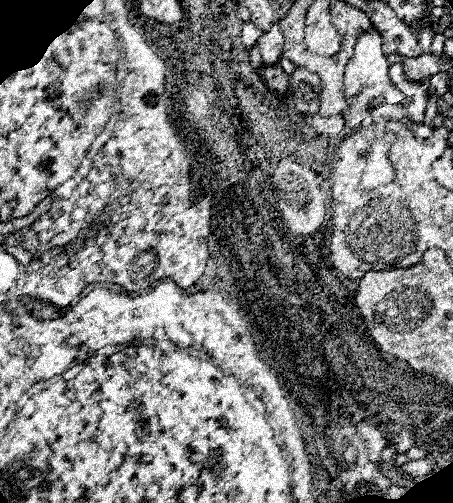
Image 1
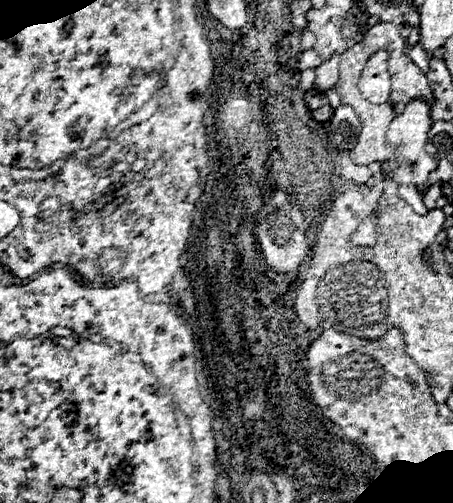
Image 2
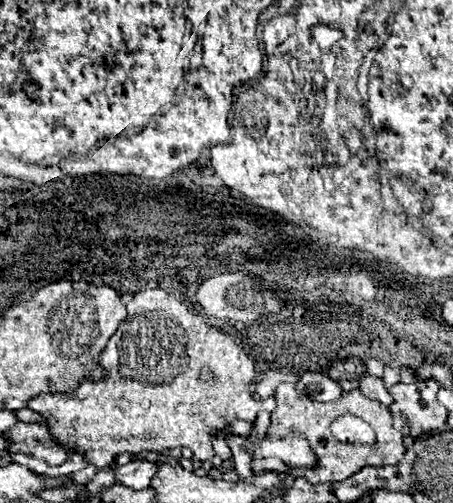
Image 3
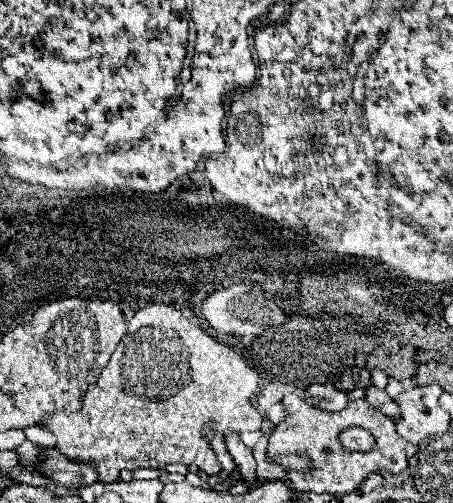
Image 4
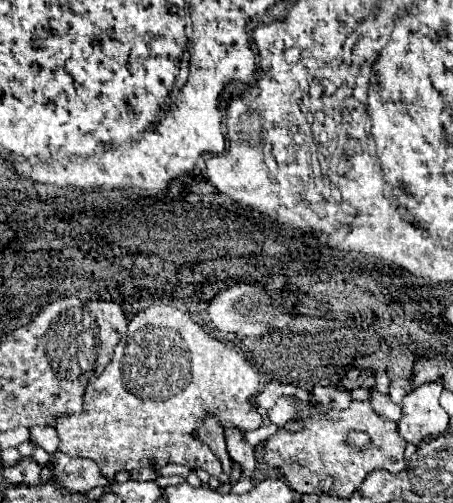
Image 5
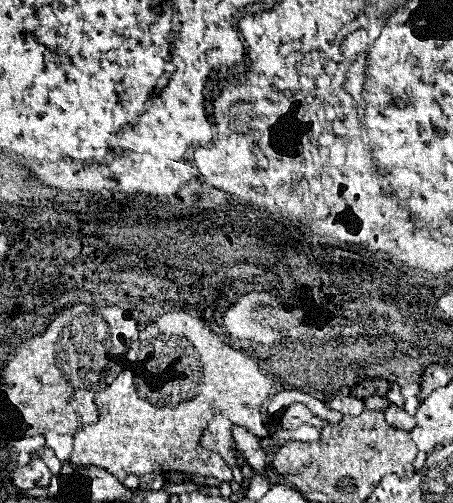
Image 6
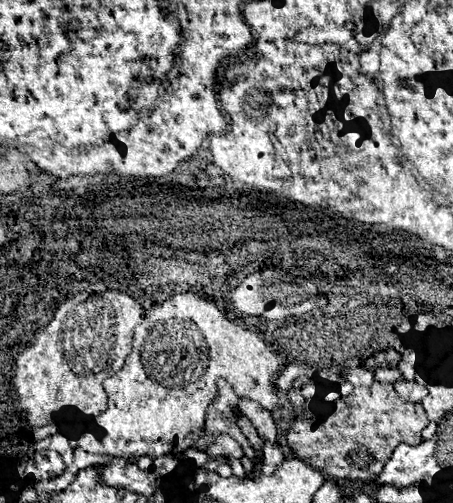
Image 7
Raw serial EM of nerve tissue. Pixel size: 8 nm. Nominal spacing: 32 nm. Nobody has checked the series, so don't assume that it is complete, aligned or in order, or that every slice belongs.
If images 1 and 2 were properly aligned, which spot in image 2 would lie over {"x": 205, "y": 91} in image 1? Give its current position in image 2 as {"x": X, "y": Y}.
{"x": 249, "y": 104}

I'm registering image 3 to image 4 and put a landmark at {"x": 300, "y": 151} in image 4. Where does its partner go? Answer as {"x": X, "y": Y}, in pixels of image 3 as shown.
{"x": 305, "y": 141}

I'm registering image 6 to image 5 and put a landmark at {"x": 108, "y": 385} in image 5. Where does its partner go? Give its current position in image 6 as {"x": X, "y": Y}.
{"x": 119, "y": 392}

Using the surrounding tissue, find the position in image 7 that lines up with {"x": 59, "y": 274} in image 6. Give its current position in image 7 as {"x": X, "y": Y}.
{"x": 60, "y": 262}

